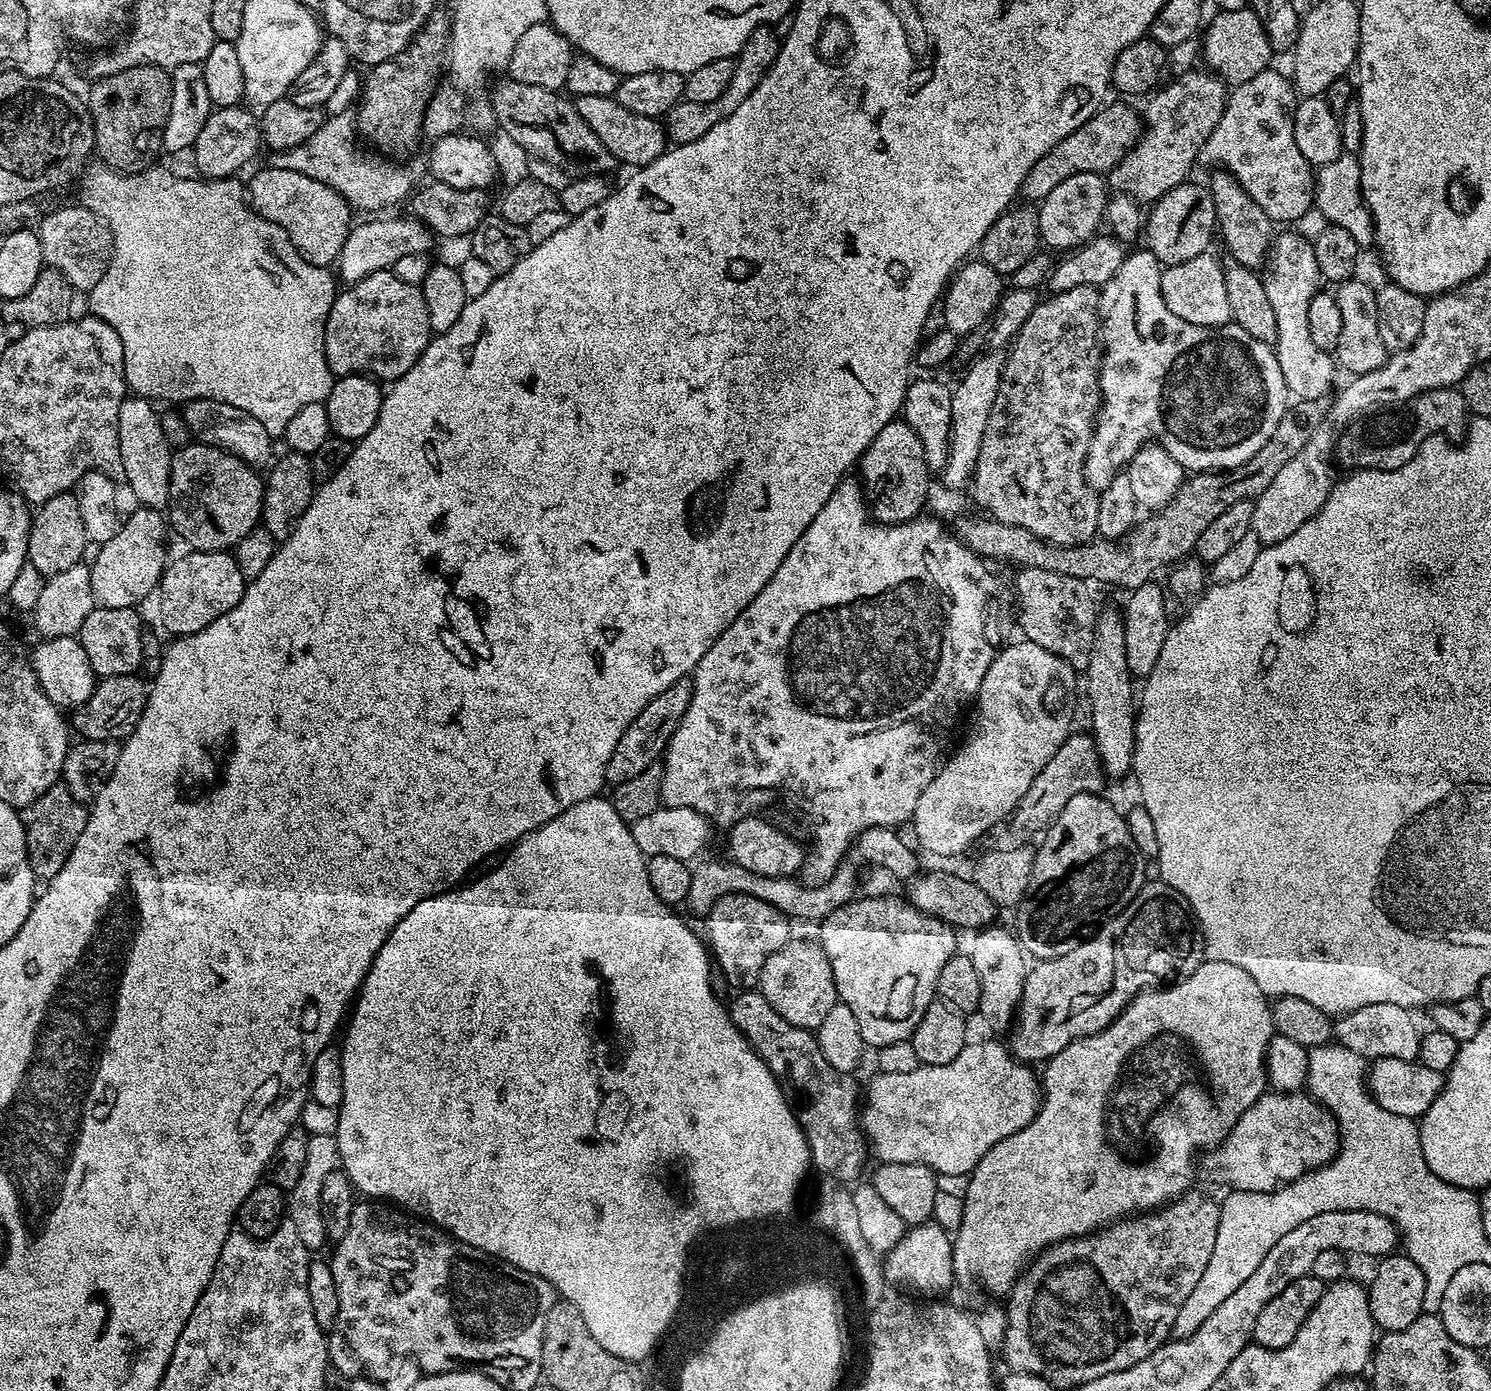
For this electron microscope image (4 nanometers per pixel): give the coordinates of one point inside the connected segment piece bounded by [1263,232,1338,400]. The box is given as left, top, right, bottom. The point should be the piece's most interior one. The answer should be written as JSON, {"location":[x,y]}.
{"location":[1295,280]}

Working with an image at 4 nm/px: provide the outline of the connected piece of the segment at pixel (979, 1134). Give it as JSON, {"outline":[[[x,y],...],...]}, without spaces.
{"outline":[[[984,1040],[981,1044],[965,1043],[958,1058],[942,1066],[926,1064],[910,1070],[910,1074],[876,1074],[868,1084],[868,1101],[862,1104],[862,1131],[871,1155],[876,1155],[881,1164],[921,1164],[941,1177],[967,1177],[990,1146],[1010,1138],[1010,1134],[1018,1134],[1035,1118],[1042,1084],[1037,1073],[1035,1076],[1028,1068],[1031,1067],[1017,1060],[1003,1043]]]}

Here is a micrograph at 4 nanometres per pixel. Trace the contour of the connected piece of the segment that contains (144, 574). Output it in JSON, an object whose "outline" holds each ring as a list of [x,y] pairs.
{"outline":[[[140,506],[114,538],[95,549],[96,557],[90,560],[88,573],[93,601],[97,605],[108,609],[133,608],[157,591],[160,575],[166,567],[164,524],[166,528],[165,517],[157,509]]]}

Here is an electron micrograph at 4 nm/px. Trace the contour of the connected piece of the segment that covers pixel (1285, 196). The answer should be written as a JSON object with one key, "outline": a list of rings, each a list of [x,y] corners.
{"outline":[[[1269,70],[1262,74],[1257,74],[1255,78],[1250,78],[1250,82],[1242,82],[1235,85],[1228,93],[1228,101],[1222,110],[1222,118],[1218,118],[1218,126],[1214,126],[1214,130],[1210,134],[1210,138],[1206,138],[1206,142],[1200,148],[1200,155],[1198,157],[1199,163],[1216,164],[1212,166],[1223,166],[1227,171],[1231,172],[1234,179],[1242,185],[1246,190],[1246,194],[1250,198],[1254,198],[1254,202],[1258,202],[1258,206],[1262,206],[1262,210],[1266,210],[1266,214],[1272,221],[1280,222],[1280,220],[1300,220],[1309,211],[1310,213],[1314,208],[1314,201],[1316,198],[1316,181],[1314,179],[1314,168],[1308,163],[1306,158],[1302,156],[1298,145],[1294,140],[1294,114],[1296,105],[1298,103],[1298,93],[1289,77],[1284,76],[1275,70]]]}

